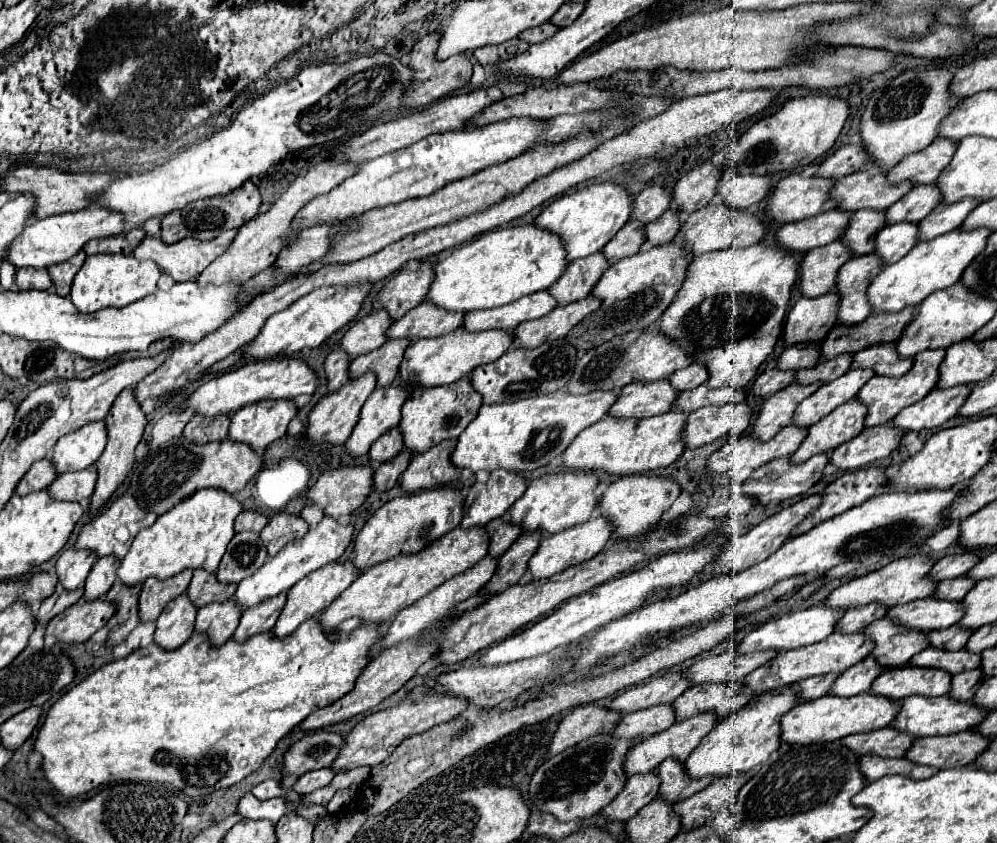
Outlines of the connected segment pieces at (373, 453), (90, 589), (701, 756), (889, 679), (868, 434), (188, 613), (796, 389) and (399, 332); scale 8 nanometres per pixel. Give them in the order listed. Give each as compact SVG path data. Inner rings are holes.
M393 428L391 432L385 432L369 450L369 462L371 464L383 464L393 460L403 450L403 440L399 436L399 430Z
M111 556L97 560L87 576L85 590L83 590L83 600L97 600L101 598L115 582L115 572L117 572L119 560L111 560Z
M779 688L777 692L767 692L767 696L757 696L757 700L743 710L735 712L725 722L717 724L701 744L691 752L691 756L683 762L685 774L689 778L723 778L741 772L749 772L755 766L769 760L769 756L779 748L779 716L789 712L797 704L795 692L787 692L787 688Z
M903 666L897 670L883 670L869 692L875 696L887 696L891 700L901 700L913 694L921 696L943 696L949 692L951 674L935 668L911 668Z
M885 424L865 428L859 436L855 436L855 440L835 448L831 452L829 464L843 472L857 470L875 460L887 458L899 446L899 440L901 436L895 436L895 432L891 432L891 428Z
M185 594L171 600L157 618L157 628L153 634L155 644L165 650L175 650L185 644L187 638L193 634L195 614L197 610Z
M791 384L791 386L783 388L781 392L773 394L771 398L767 398L757 412L757 418L755 418L755 424L753 424L749 436L757 438L761 442L771 440L781 428L785 428L791 422L795 406L803 398L811 396L819 386L821 384L809 384L809 386Z
M421 302L417 308L409 310L401 320L395 320L385 336L387 338L403 338L409 342L421 338L439 338L447 332L453 332L461 326L463 316L459 312L439 312L439 308L431 308L431 304Z

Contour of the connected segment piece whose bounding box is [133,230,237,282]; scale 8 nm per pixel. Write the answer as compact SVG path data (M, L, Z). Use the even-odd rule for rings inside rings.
M227 230L223 232L221 236L213 238L213 240L207 240L207 242L201 242L201 240L195 240L195 238L183 238L175 244L163 244L159 238L145 238L133 252L133 256L137 260L153 260L159 268L163 268L165 274L169 274L175 282L183 282L183 280L197 280L199 274L203 272L203 268L207 268L217 256L221 256L225 250L229 250L231 242L235 240L237 236L237 230Z

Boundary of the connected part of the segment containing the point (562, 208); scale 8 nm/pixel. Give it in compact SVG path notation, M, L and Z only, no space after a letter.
M605 182L605 184L593 184L589 188L577 190L569 196L565 194L565 196L555 198L535 218L535 226L545 228L547 232L555 234L567 252L567 260L571 262L575 258L583 258L583 256L601 252L601 248L629 220L629 214L631 214L631 198L629 198L627 190L621 186L615 186L611 182Z

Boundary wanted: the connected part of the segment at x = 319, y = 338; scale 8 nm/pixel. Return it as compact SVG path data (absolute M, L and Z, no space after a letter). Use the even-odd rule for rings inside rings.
M363 284L363 288L319 288L319 292L311 292L299 298L295 304L273 314L265 322L257 338L253 338L243 348L243 358L269 360L297 354L303 348L317 348L325 338L329 338L333 332L337 332L341 326L345 326L349 320L355 318L369 290L371 290L369 284L367 286Z

